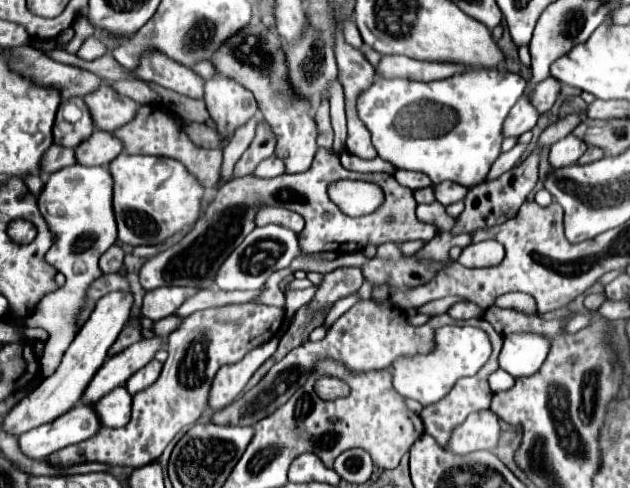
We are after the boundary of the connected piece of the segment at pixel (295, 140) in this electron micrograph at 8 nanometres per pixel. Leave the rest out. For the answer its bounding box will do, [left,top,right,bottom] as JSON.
[210,23,318,173]

